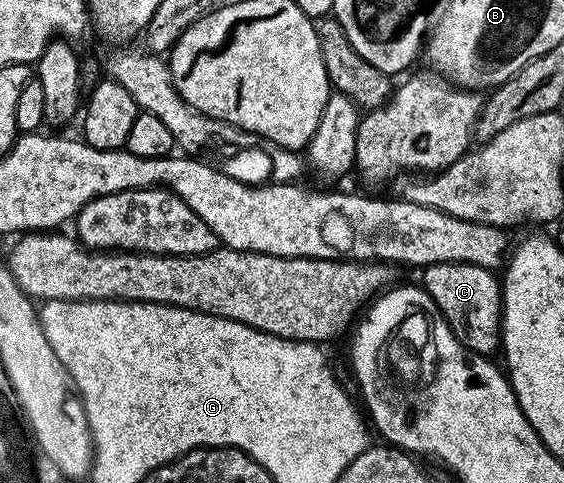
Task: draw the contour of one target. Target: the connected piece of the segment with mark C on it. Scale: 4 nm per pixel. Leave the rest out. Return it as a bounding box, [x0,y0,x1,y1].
[421,263,502,356]

